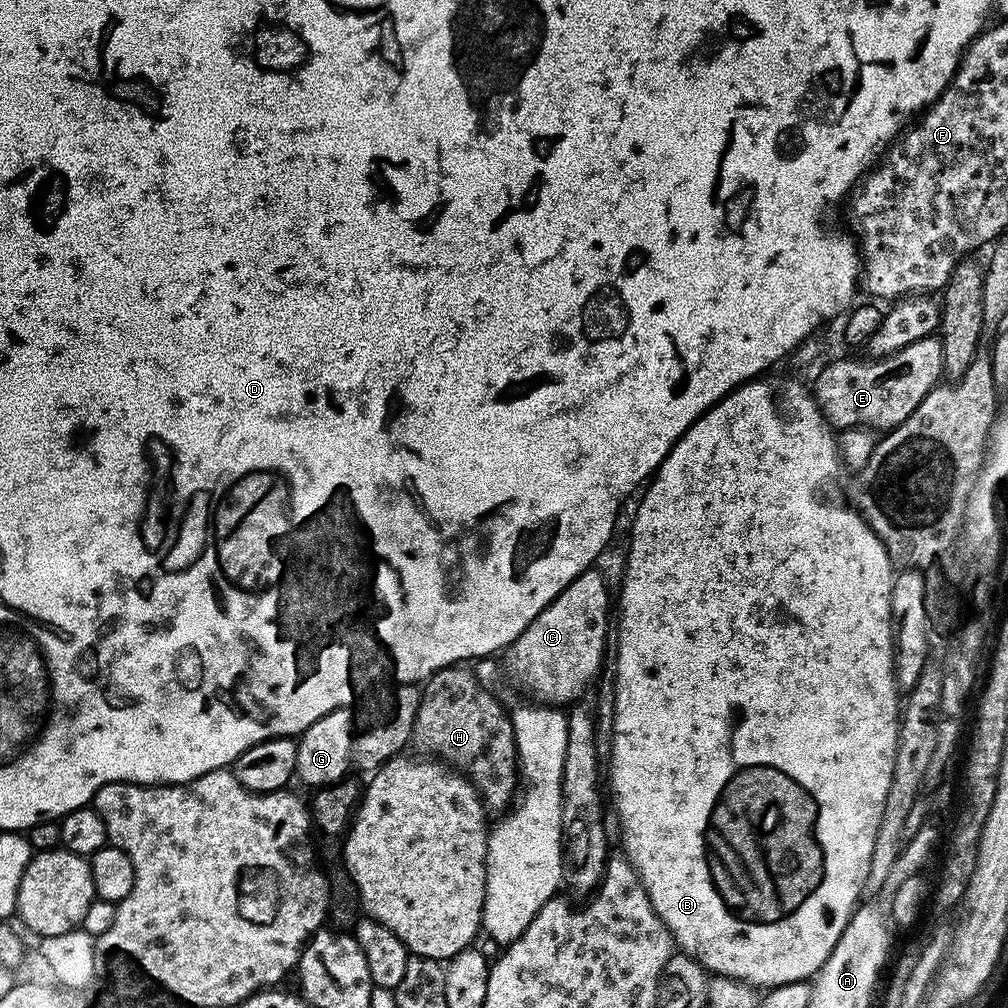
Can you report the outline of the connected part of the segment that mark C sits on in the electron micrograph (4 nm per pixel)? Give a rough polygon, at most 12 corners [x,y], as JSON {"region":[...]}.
{"region":[[578,574],[509,644],[537,705],[572,706],[596,680],[608,584]]}

